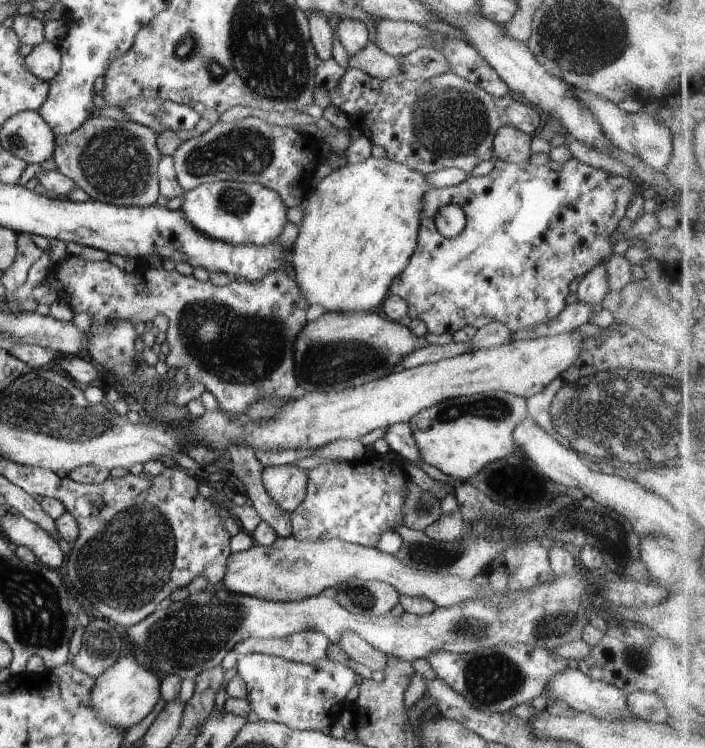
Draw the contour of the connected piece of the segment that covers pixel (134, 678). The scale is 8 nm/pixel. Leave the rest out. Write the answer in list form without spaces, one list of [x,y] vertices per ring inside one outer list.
[[[124,654],[115,664],[112,664],[101,676],[95,679],[91,689],[91,706],[99,722],[107,726],[128,731],[133,726],[144,720],[153,710],[158,700],[161,698],[161,679],[152,671],[148,671],[144,666],[138,664],[134,657]]]

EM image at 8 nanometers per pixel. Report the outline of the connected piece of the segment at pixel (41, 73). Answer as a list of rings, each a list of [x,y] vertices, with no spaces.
[[[45,41],[38,44],[25,58],[26,69],[48,83],[61,68],[61,53],[56,45]]]

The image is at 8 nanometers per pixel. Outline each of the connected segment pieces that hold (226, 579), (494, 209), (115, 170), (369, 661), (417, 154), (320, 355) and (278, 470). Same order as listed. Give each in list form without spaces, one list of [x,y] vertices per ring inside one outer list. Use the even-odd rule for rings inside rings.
[[[279,537],[276,540],[276,542],[274,542],[274,545],[266,546],[266,547],[261,545],[252,546],[252,548],[250,548],[249,550],[241,551],[238,553],[231,553],[230,557],[228,558],[228,562],[226,562],[226,575],[223,577],[222,587],[227,592],[232,592],[233,594],[255,597],[258,599],[273,601],[276,603],[286,603],[289,601],[302,601],[305,600],[306,598],[311,598],[314,597],[315,595],[320,595],[327,588],[336,588],[341,583],[346,583],[347,581],[350,581],[352,578],[361,579],[362,581],[377,581],[377,582],[390,584],[395,590],[398,590],[398,593],[400,595],[426,598],[427,600],[430,600],[436,607],[452,607],[465,601],[485,601],[488,605],[491,605],[495,610],[502,611],[511,602],[509,597],[513,594],[513,592],[518,592],[518,590],[512,591],[510,588],[507,588],[506,590],[504,590],[504,592],[496,592],[496,590],[492,588],[489,581],[480,584],[475,579],[475,577],[472,577],[470,579],[464,579],[458,577],[457,575],[444,576],[444,575],[440,575],[439,573],[415,570],[414,568],[408,567],[404,562],[402,562],[401,559],[398,559],[395,555],[390,555],[381,552],[380,550],[378,550],[377,547],[364,547],[355,543],[340,541],[339,539],[329,539],[329,540],[320,540],[320,541],[300,541],[293,537],[289,537],[289,538]]]
[[[573,158],[570,162],[562,165],[544,165],[534,166],[530,163],[518,165],[517,163],[508,163],[494,160],[494,170],[488,176],[470,176],[465,182],[452,187],[431,188],[422,196],[422,209],[420,218],[419,234],[417,237],[417,246],[413,256],[409,259],[405,270],[394,280],[389,289],[389,294],[397,295],[402,298],[408,306],[409,320],[421,320],[426,324],[428,332],[432,334],[450,333],[453,335],[464,326],[472,326],[480,329],[490,322],[497,321],[506,324],[512,333],[519,329],[532,329],[539,323],[546,323],[558,317],[562,310],[567,306],[569,285],[578,276],[584,276],[593,267],[602,265],[608,261],[613,254],[612,242],[610,237],[619,226],[620,220],[625,217],[626,209],[633,198],[633,195],[642,189],[641,184],[635,179],[629,179],[606,172],[604,169],[593,168],[583,162]],[[454,204],[460,206],[466,218],[464,231],[455,238],[445,238],[438,233],[435,219],[440,208]]]
[[[93,116],[75,132],[56,135],[52,160],[92,200],[120,207],[148,207],[159,197],[157,165],[161,158],[154,130],[133,121]]]
[[[354,632],[343,633],[337,644],[350,659],[367,666],[371,671],[382,670],[383,672],[386,667],[386,654],[371,646]]]
[[[350,67],[340,80],[340,84],[332,93],[329,93],[329,97],[331,105],[341,109],[348,116],[351,128],[362,132],[372,145],[382,146],[386,150],[388,159],[404,164],[424,175],[440,171],[445,167],[457,167],[463,172],[472,173],[476,166],[493,159],[492,138],[498,128],[509,125],[533,136],[539,123],[542,122],[542,116],[539,116],[538,110],[528,103],[517,97],[511,98],[509,95],[495,98],[452,72],[424,81],[419,79],[412,81],[403,75],[379,80]]]
[[[363,311],[360,313],[324,313],[316,320],[312,320],[312,322],[308,322],[303,330],[296,336],[296,339],[293,343],[293,354],[294,354],[294,365],[295,365],[295,378],[298,381],[299,389],[302,392],[318,392],[318,393],[330,393],[333,391],[342,391],[345,389],[350,389],[353,387],[358,387],[364,385],[365,383],[374,381],[375,379],[380,379],[385,375],[391,374],[398,368],[399,363],[402,361],[403,357],[406,357],[409,353],[412,353],[414,350],[422,349],[426,347],[428,344],[425,340],[425,336],[418,338],[412,334],[409,330],[407,323],[402,326],[402,324],[398,324],[398,322],[392,320],[386,320],[384,316],[380,316],[380,314],[376,314],[376,312],[371,311]]]
[[[292,463],[265,468],[263,486],[276,506],[283,512],[292,513],[305,500],[306,470]]]

